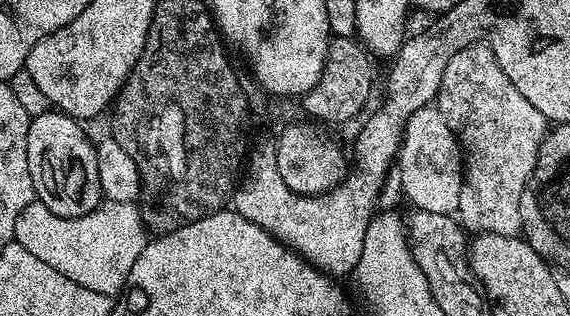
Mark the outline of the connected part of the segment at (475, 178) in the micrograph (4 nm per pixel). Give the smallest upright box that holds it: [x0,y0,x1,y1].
[435,43,547,237]

